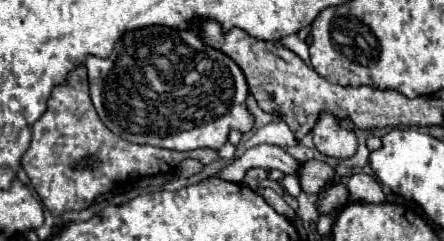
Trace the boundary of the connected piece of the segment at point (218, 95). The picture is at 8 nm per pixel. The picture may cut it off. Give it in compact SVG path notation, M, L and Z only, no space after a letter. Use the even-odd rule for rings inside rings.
M166 26L134 30L118 40L112 58L88 56L86 68L90 96L100 120L106 128L132 144L150 144L178 152L196 148L218 150L222 144L226 144L230 130L248 132L254 124L244 104L248 96L248 84L242 70L232 58L206 46L196 32L174 30Z

